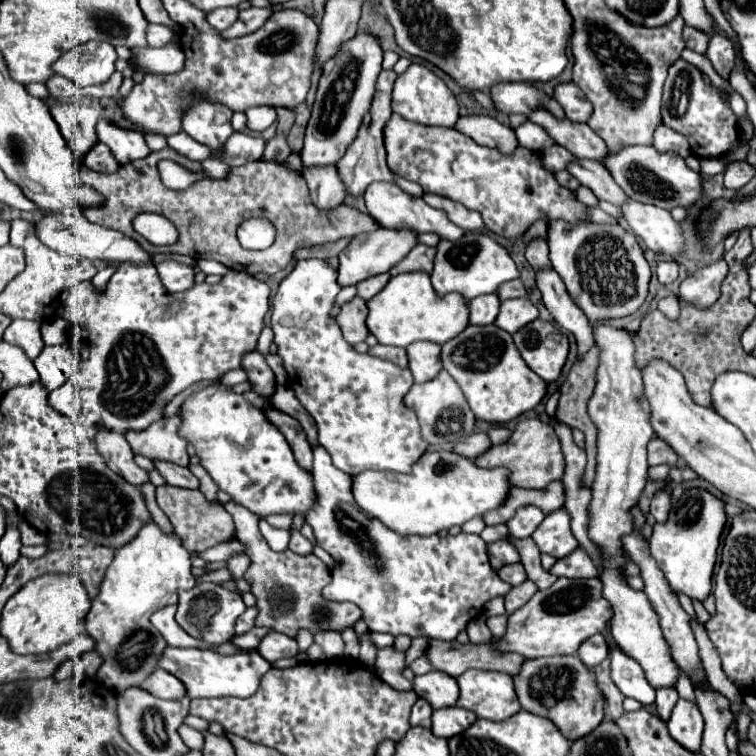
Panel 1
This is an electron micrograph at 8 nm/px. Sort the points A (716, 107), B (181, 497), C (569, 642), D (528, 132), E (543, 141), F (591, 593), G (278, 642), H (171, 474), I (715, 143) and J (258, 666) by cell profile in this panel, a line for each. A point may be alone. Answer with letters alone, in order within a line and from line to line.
A I
B
C F
D E
G
H
J

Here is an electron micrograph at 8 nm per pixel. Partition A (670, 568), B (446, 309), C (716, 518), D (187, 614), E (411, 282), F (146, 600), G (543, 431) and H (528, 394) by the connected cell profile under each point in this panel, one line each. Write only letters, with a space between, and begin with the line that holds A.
A C
B E
D
F
G
H

